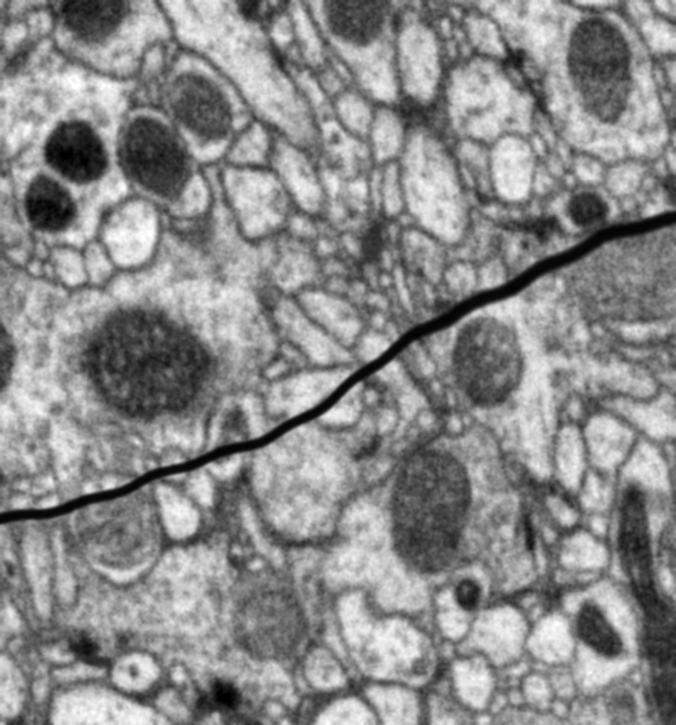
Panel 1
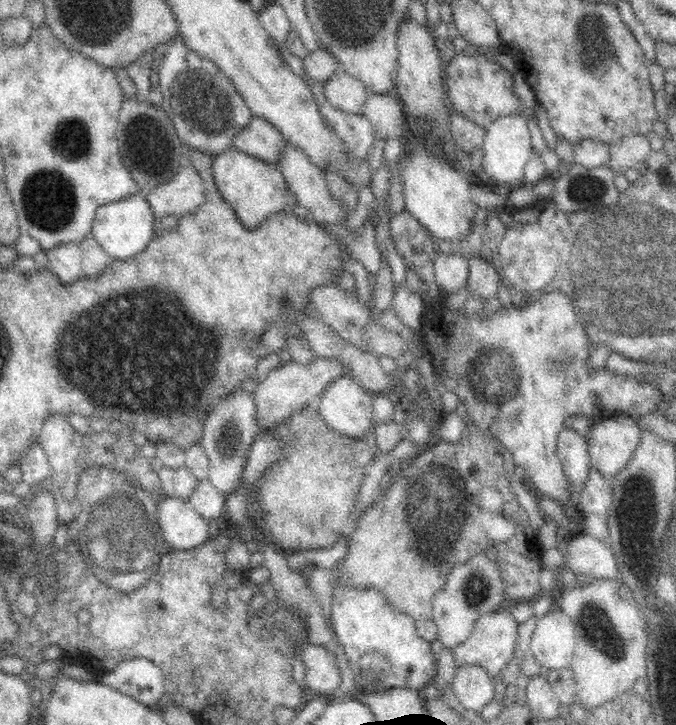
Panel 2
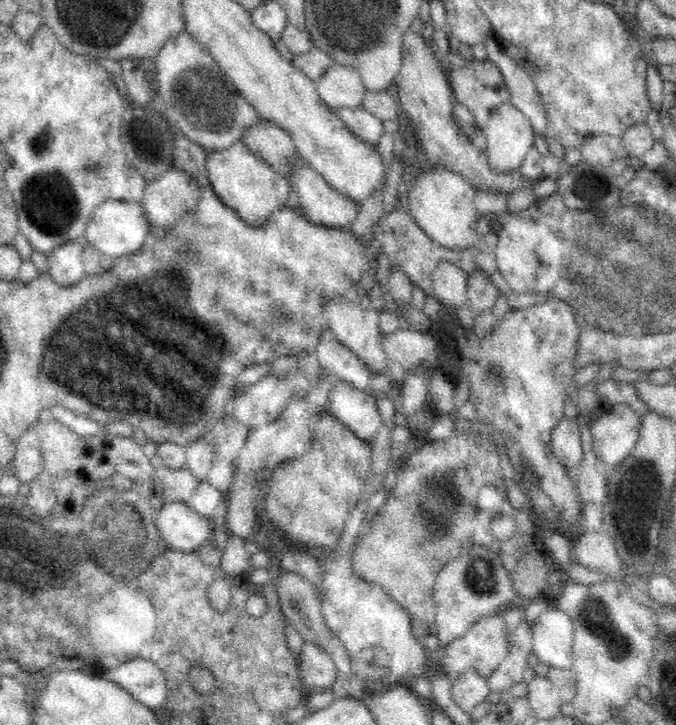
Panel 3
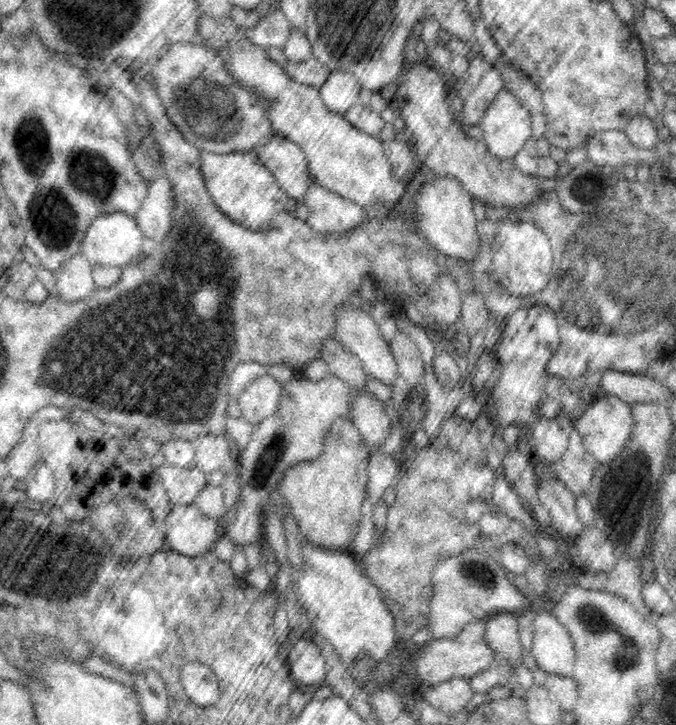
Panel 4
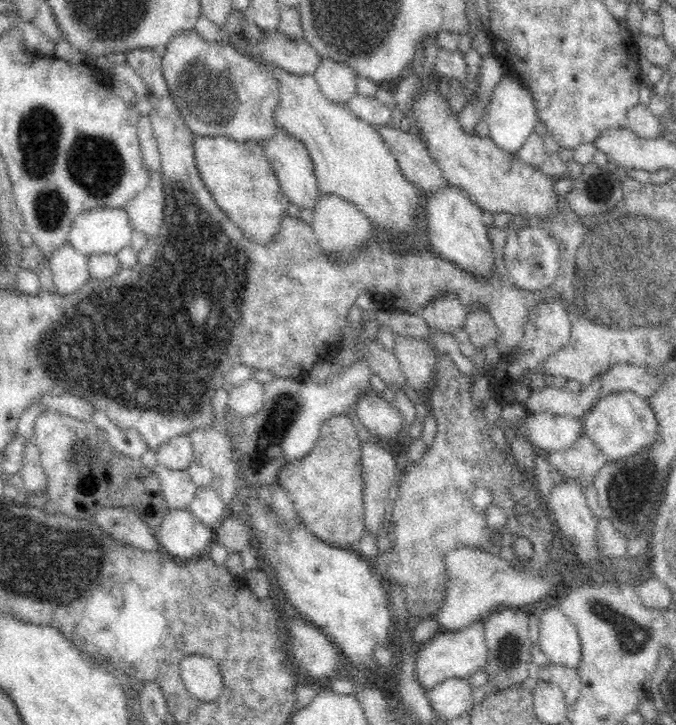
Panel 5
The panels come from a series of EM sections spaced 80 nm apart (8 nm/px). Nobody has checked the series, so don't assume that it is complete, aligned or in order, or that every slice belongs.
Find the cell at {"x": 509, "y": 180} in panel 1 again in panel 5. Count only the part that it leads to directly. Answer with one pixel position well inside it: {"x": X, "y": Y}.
{"x": 512, "y": 117}

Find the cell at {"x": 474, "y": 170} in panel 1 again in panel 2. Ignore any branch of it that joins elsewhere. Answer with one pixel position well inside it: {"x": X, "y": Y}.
{"x": 468, "y": 138}

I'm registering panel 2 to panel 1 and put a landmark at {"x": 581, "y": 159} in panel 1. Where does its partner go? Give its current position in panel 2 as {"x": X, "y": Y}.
{"x": 575, "y": 146}

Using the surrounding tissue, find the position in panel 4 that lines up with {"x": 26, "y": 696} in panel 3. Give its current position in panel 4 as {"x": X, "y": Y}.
{"x": 38, "y": 701}

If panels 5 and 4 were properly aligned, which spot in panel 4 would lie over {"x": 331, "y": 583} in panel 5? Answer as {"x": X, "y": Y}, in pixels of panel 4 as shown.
{"x": 327, "y": 585}

